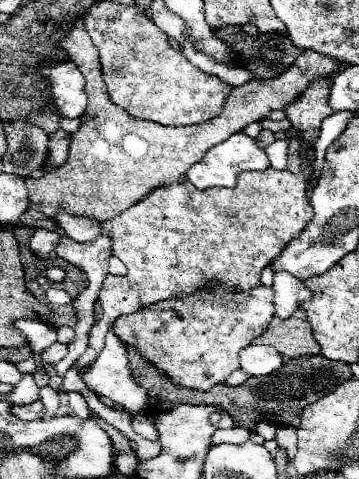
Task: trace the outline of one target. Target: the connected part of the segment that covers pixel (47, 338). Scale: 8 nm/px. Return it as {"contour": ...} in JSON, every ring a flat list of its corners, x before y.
{"contour":[[18,321,16,325,20,327,20,331,26,333,28,343,32,345,34,351,46,349,54,343,54,327,42,323,42,321]]}

